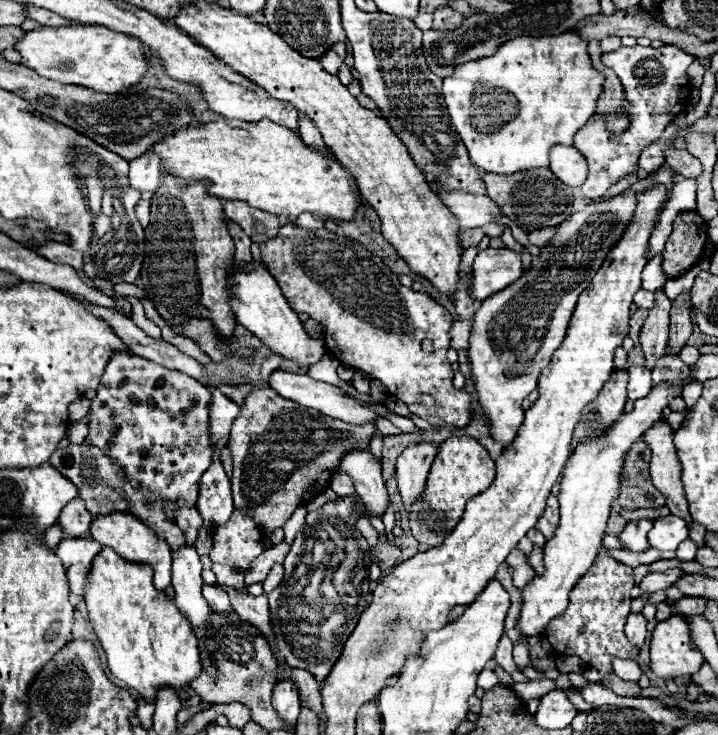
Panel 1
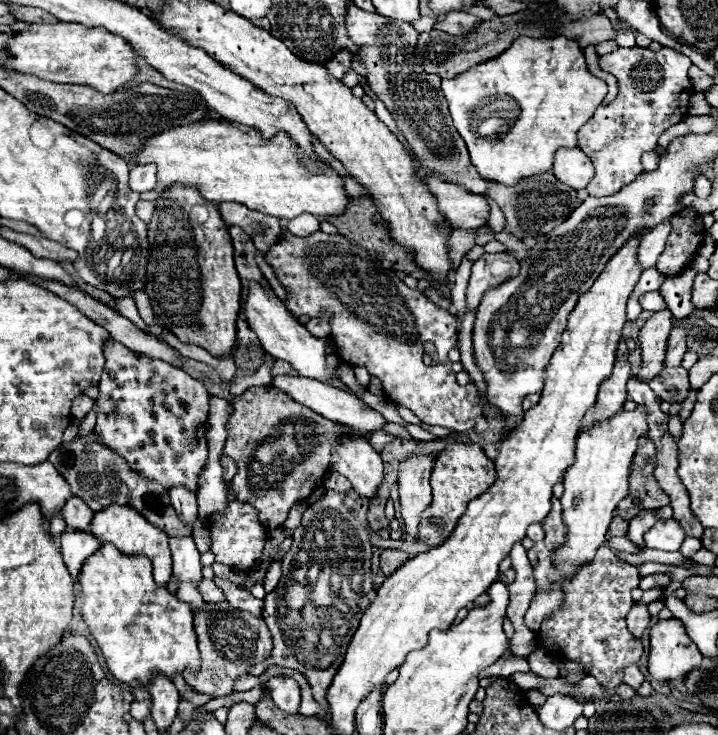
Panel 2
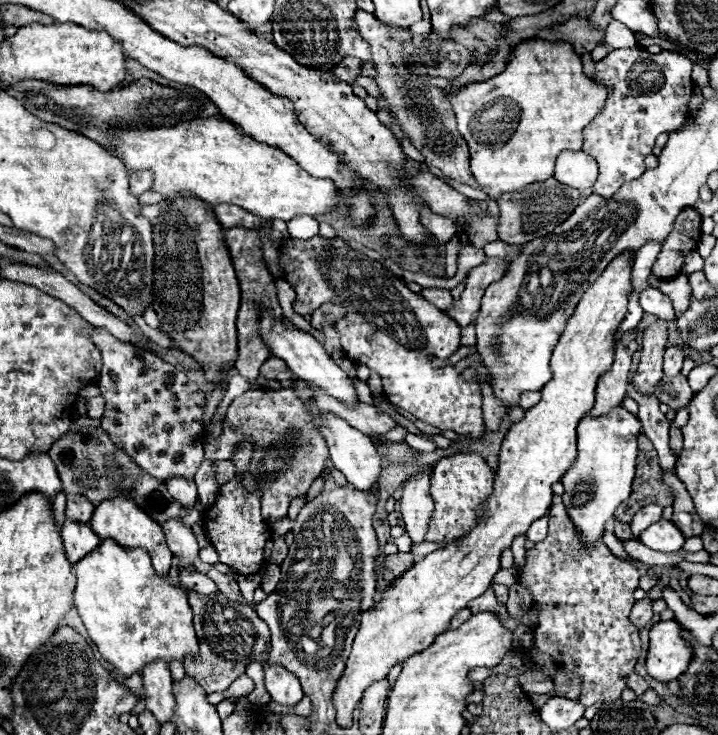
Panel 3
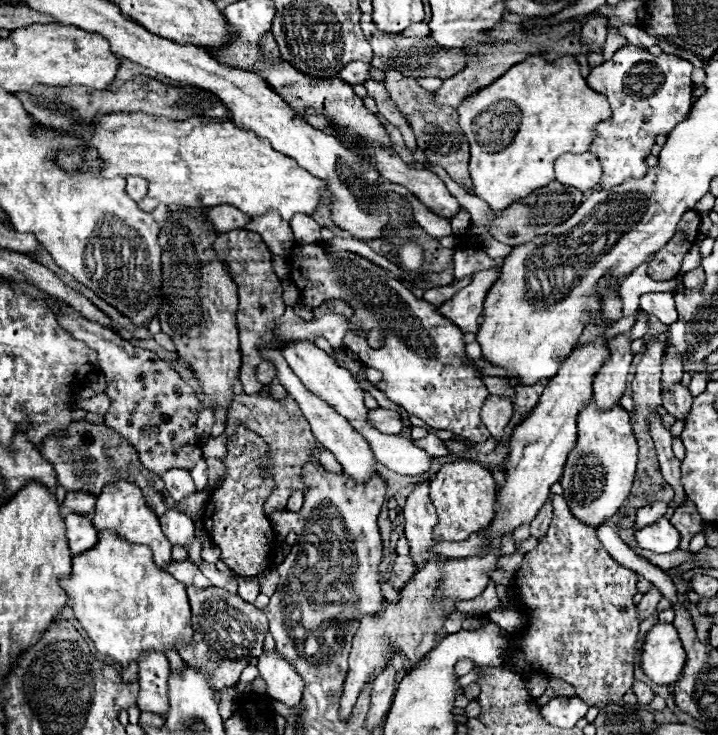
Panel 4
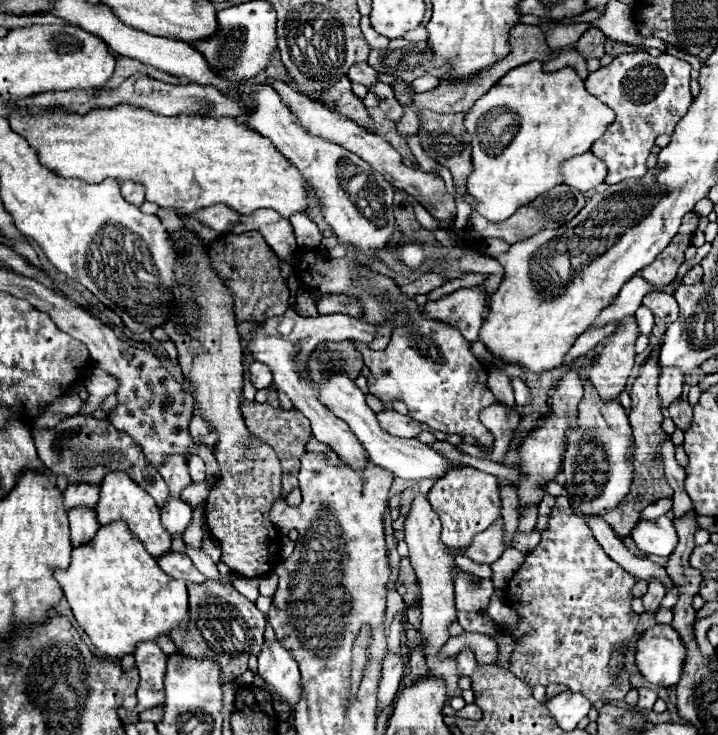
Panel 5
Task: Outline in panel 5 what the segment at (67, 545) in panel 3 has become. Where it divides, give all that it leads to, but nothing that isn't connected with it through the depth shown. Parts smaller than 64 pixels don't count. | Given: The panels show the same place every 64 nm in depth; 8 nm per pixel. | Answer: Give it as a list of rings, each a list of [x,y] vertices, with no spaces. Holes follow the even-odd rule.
[[[78,506],[76,510],[68,510],[68,520],[70,520],[72,546],[84,546],[84,544],[92,542],[96,530],[100,528],[94,508]]]

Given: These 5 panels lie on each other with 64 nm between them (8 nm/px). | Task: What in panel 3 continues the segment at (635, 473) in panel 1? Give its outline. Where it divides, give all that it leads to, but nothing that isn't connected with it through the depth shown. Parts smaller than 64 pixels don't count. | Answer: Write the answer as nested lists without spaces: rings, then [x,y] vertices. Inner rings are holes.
[[[640,434],[638,436],[638,460],[636,460],[636,476],[632,482],[632,494],[616,508],[616,520],[632,522],[632,516],[648,504],[670,506],[674,502],[670,488],[662,482],[660,464],[652,442]]]

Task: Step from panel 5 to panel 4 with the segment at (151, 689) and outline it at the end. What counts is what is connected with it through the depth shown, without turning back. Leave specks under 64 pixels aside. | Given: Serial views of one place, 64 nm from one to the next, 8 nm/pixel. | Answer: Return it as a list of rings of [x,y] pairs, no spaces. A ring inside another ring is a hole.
[[[158,652],[144,654],[138,666],[140,666],[138,708],[146,712],[154,712],[158,716],[166,716],[170,706],[170,700],[168,700],[170,666],[166,656]]]

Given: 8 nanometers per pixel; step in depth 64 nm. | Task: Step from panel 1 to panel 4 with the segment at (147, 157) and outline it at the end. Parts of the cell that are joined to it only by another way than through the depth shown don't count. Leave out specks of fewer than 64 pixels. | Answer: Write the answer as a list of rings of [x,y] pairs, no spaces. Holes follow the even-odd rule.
[[[128,176],[126,178],[126,192],[136,202],[146,196],[146,190],[148,190],[148,180],[146,178],[140,178],[140,176]]]

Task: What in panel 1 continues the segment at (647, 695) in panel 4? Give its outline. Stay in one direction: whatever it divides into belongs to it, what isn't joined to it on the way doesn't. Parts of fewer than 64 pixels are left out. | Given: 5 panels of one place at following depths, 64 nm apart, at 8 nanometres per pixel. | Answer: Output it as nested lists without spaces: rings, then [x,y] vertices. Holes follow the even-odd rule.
[[[612,658],[612,670],[622,680],[630,680],[630,682],[638,682],[638,678],[642,674],[638,662],[634,662],[634,660],[622,660],[622,658]]]

